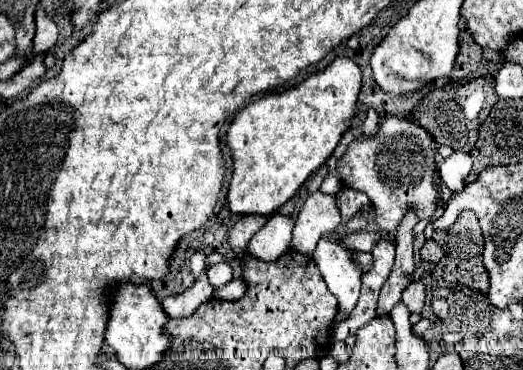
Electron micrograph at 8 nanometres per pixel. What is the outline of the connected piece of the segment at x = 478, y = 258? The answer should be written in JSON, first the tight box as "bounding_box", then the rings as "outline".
{"bounding_box":[432,211,488,293],"outline":[[[462,211],[454,223],[454,227],[446,231],[436,231],[432,239],[444,249],[444,267],[442,267],[442,279],[450,281],[454,285],[466,285],[472,289],[478,289],[482,293],[488,293],[488,271],[482,265],[482,247],[484,237],[482,229],[478,225],[478,219],[472,211]]]}

